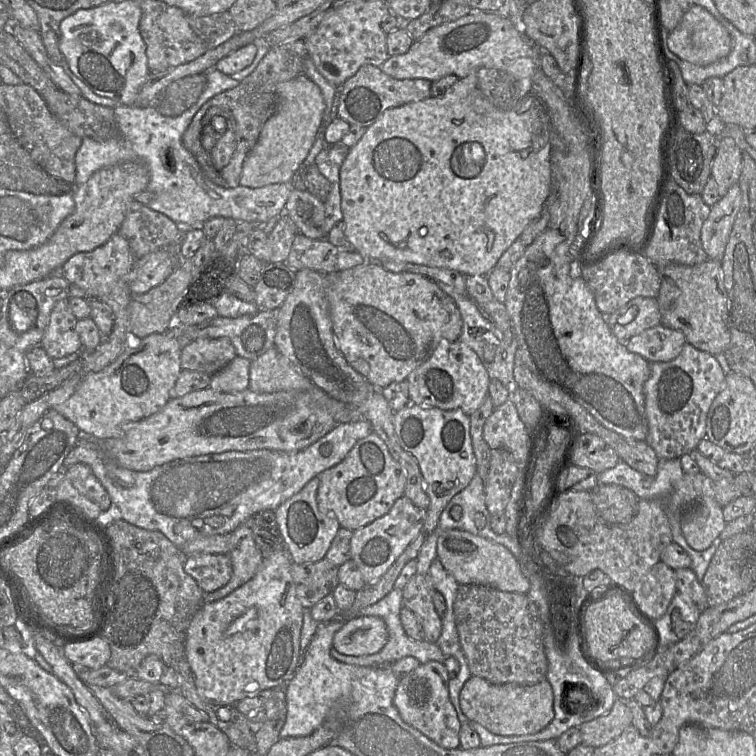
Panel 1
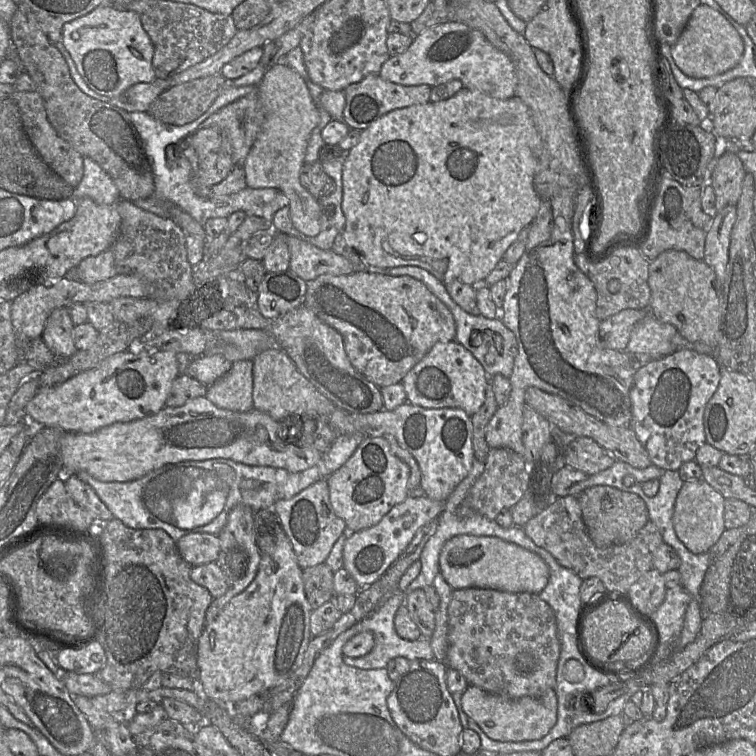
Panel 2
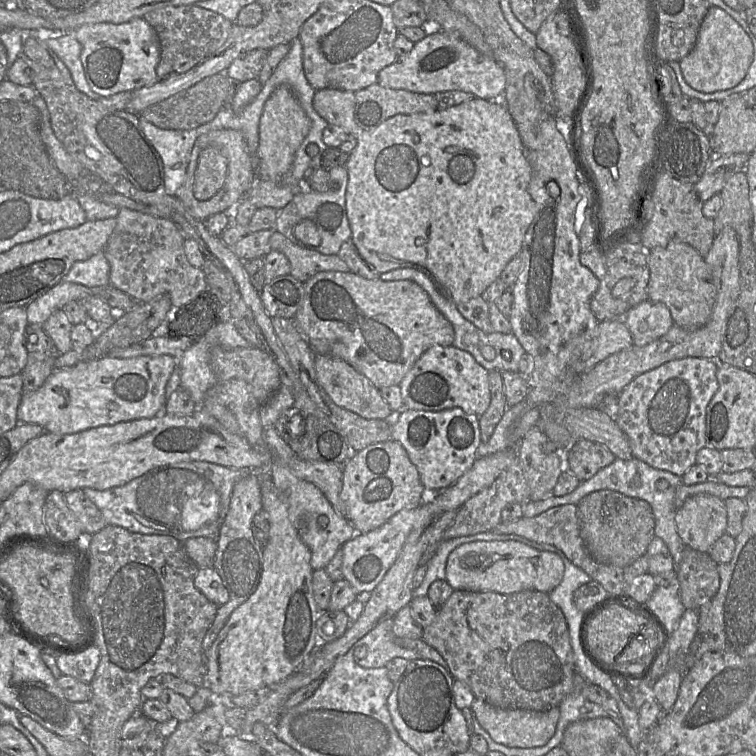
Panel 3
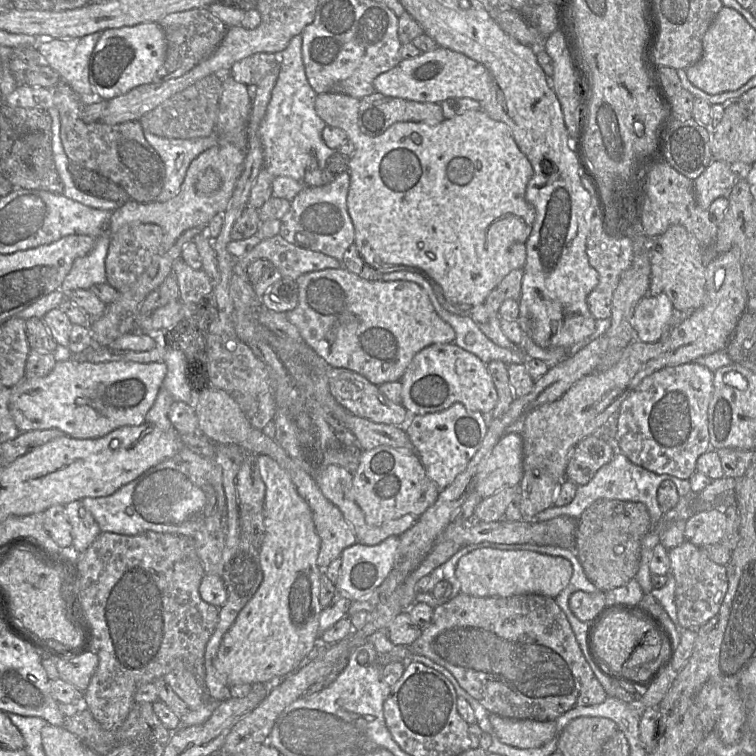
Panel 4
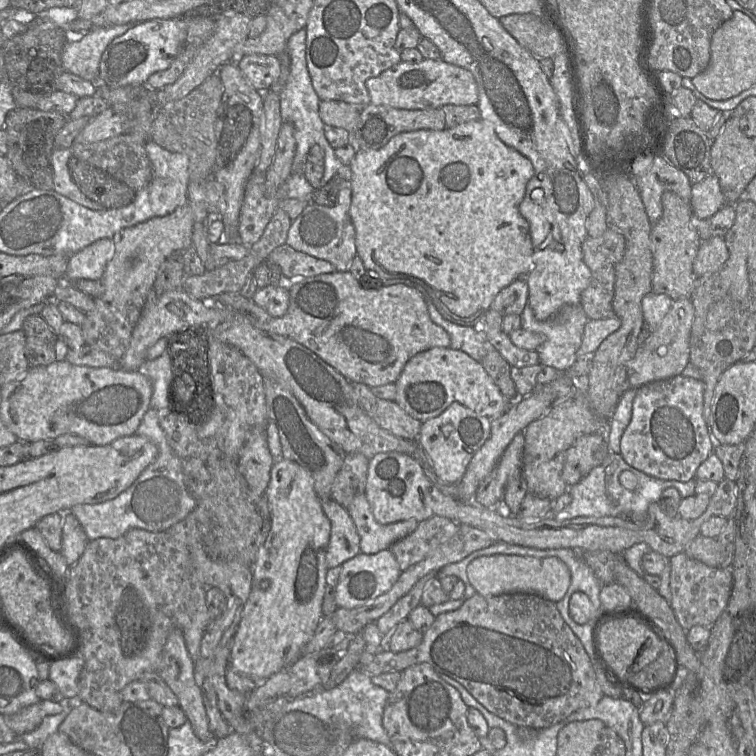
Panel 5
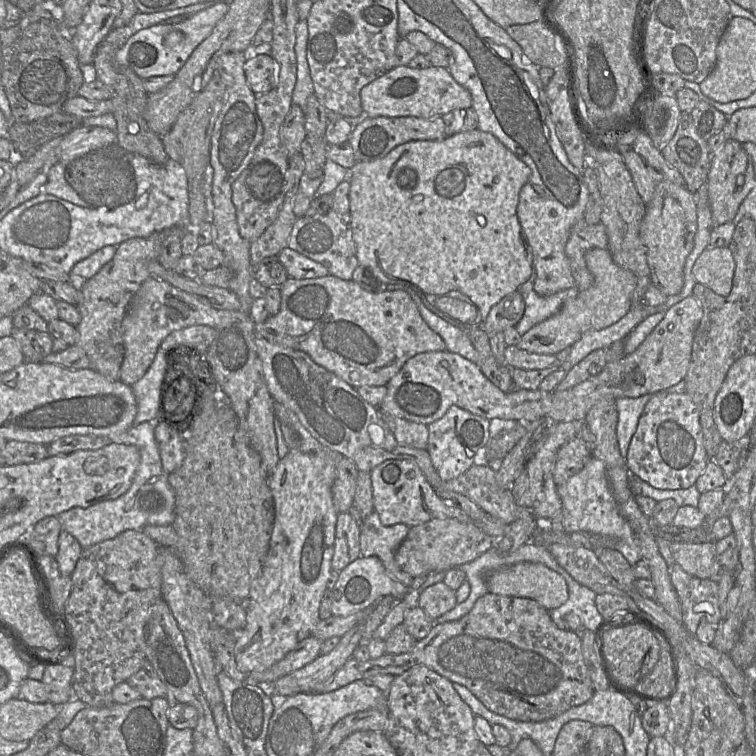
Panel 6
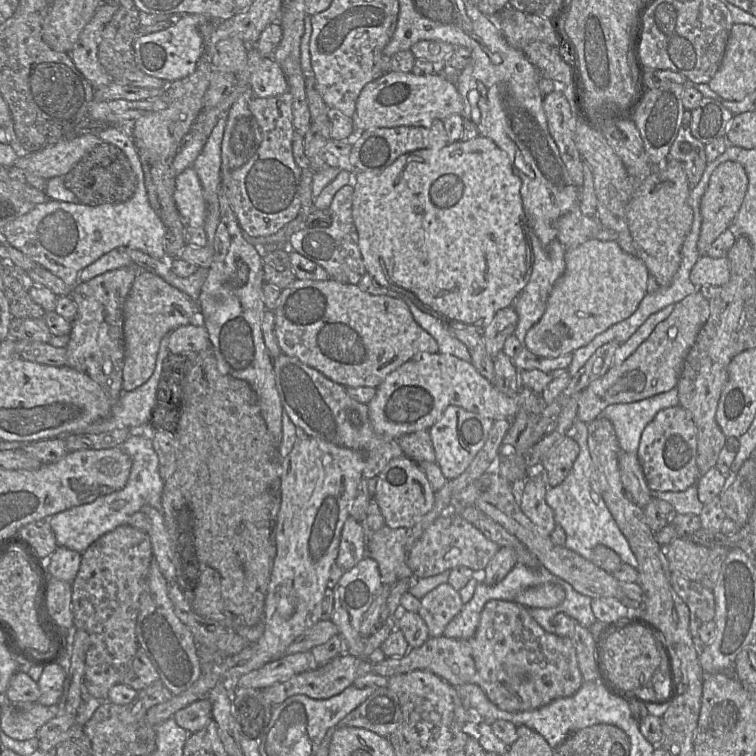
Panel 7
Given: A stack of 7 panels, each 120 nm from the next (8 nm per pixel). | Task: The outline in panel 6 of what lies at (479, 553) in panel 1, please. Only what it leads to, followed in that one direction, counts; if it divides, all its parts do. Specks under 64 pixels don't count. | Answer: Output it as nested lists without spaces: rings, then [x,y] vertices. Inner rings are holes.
[[[520,562],[505,569],[492,571],[486,575],[485,582],[489,593],[529,598],[548,611],[560,607],[568,599],[568,588],[565,579],[540,563]]]

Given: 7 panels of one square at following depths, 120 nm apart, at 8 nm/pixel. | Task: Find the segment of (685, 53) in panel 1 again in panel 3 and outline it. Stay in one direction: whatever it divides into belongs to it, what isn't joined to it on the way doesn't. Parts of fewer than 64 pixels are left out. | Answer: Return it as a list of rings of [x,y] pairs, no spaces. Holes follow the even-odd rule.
[[[710,6],[698,31],[692,51],[679,61],[684,79],[695,90],[710,93],[738,85],[754,57],[754,46],[744,29],[724,10]]]

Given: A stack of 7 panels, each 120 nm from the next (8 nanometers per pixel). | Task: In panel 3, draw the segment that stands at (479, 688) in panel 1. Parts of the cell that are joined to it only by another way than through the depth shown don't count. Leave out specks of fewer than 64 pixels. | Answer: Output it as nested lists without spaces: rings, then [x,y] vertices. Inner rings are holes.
[[[479,698],[474,699],[470,709],[493,741],[513,748],[534,748],[547,744],[556,731],[560,715],[559,707],[553,707],[546,711],[501,709]]]

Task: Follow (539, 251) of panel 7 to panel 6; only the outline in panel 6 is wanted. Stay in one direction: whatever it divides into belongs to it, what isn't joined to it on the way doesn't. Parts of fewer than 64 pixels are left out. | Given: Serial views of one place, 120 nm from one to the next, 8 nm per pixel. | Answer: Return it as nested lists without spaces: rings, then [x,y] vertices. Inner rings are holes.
[[[533,268],[528,281],[518,288],[525,303],[523,317],[515,326],[521,336],[538,323],[555,315],[567,299],[573,298],[579,293],[577,287],[573,286],[548,296],[540,296],[533,288],[535,279],[536,273]]]

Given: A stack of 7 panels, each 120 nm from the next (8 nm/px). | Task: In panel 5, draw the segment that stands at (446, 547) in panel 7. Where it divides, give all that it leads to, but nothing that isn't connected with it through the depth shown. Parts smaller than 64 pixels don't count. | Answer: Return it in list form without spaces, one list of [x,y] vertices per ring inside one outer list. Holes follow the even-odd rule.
[[[432,516],[418,523],[416,529],[394,542],[389,549],[401,571],[424,559],[439,545],[449,541],[459,531],[460,524],[442,516]]]

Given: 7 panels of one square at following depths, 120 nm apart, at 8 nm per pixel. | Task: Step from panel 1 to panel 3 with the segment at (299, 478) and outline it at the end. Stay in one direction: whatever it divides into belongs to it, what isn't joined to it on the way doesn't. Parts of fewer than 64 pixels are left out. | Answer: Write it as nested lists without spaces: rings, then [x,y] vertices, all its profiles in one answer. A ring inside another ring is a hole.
[[[188,461],[172,463],[157,467],[129,481],[123,486],[110,488],[108,490],[96,490],[92,488],[84,488],[82,490],[84,491],[86,497],[89,498],[102,512],[107,525],[120,526],[133,533],[170,535],[179,540],[180,542],[184,543],[187,539],[193,538],[194,533],[199,532],[201,529],[205,528],[204,526],[206,526],[208,523],[218,520],[218,517],[223,517],[222,520],[225,518],[229,510],[230,499],[235,484],[249,472],[254,471],[249,471],[249,469],[230,468],[224,465],[207,461]]]

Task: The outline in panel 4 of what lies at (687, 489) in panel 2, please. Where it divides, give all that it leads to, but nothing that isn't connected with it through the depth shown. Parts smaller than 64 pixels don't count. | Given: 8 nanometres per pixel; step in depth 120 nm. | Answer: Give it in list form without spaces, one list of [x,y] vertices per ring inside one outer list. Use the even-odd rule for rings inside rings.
[[[708,509],[693,513],[685,521],[685,539],[698,547],[721,543],[726,514],[721,509]]]

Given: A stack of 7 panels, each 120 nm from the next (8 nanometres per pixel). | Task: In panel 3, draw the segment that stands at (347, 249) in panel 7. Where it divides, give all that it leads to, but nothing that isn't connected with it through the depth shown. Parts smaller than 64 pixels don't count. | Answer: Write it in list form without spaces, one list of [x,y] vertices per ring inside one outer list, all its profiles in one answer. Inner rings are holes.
[[[336,167],[331,169],[329,174],[331,179],[338,183],[338,189],[326,193],[319,193],[309,190],[302,184],[301,190],[296,192],[293,199],[284,208],[279,210],[274,229],[299,246],[315,249],[325,255],[338,255],[342,244],[351,239],[352,236],[345,207],[348,172],[346,167]],[[304,219],[313,221],[317,226],[321,236],[319,246],[306,246],[296,238],[294,233],[295,226]]]

